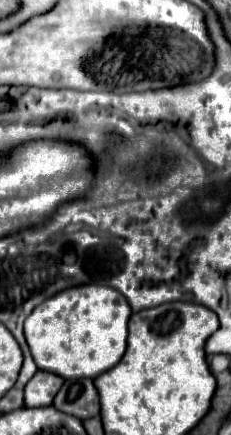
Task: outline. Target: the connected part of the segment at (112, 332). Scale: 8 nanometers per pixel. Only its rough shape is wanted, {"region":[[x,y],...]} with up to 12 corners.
{"region":[[76,285],[24,321],[38,369],[94,379],[126,351],[130,305]]}

